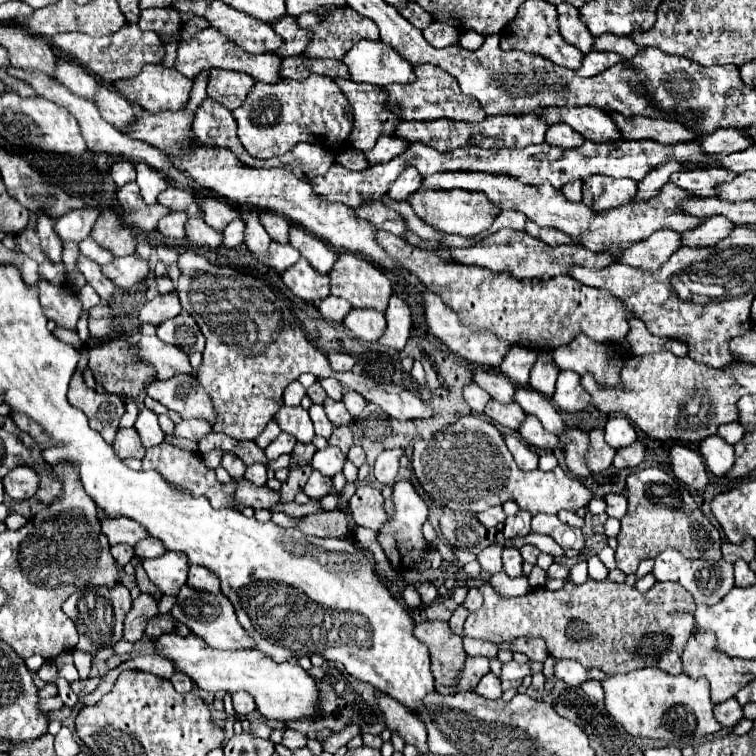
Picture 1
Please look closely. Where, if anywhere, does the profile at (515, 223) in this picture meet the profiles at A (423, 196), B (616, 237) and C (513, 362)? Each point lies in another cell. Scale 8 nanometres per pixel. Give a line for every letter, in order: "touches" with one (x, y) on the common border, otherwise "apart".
A: touches (489, 227)
B: touches (517, 211)
C: apart

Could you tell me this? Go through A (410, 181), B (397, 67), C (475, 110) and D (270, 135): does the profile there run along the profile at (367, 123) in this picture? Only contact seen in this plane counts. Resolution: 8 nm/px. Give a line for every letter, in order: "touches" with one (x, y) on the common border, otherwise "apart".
A: apart
B: touches (367, 83)
C: touches (388, 107)
D: touches (349, 105)

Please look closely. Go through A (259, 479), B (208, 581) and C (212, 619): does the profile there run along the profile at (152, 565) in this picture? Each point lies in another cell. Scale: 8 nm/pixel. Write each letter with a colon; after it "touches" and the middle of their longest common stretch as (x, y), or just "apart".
A: apart
B: touches (187, 574)
C: touches (179, 589)

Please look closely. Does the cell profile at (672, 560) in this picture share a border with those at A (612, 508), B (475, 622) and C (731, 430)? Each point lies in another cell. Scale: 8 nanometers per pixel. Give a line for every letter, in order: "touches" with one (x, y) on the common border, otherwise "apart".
A: apart
B: touches (682, 586)
C: apart

